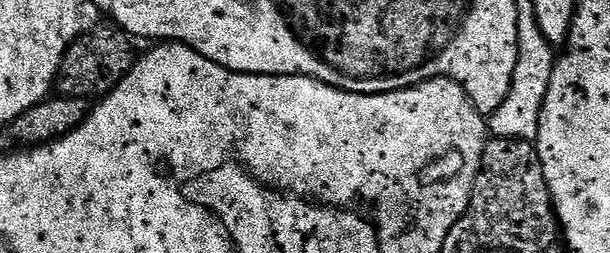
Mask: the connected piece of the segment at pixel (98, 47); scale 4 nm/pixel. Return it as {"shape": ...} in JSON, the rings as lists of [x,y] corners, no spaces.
{"shape":[[[100,24],[86,30],[80,38],[65,52],[59,65],[59,75],[55,77],[54,89],[60,90],[67,100],[72,98],[94,99],[94,94],[106,96],[123,79],[137,57],[136,51],[131,51],[132,39],[126,30],[119,29],[114,24]]]}

